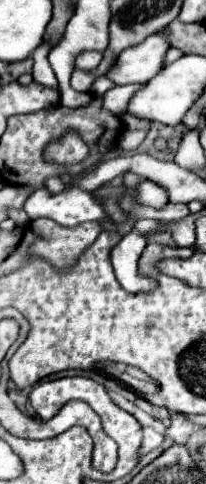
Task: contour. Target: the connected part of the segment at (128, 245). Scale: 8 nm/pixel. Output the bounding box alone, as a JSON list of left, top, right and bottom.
[112,219,162,293]

